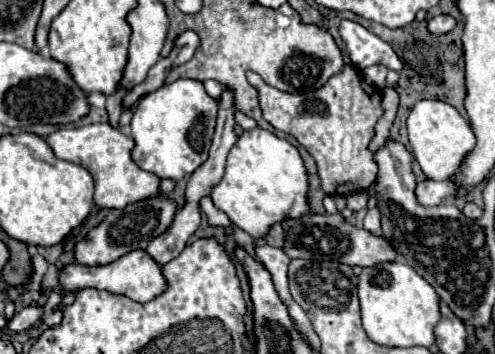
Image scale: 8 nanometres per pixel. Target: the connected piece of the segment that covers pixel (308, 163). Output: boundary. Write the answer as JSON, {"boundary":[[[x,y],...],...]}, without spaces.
{"boundary":[[[280,132],[280,138],[287,139],[290,141],[300,152],[300,155],[304,161],[306,170],[308,174],[316,174],[317,173],[317,165],[314,161],[314,159],[308,154],[308,152],[297,142],[297,140],[288,134],[285,134],[283,132]]]}

